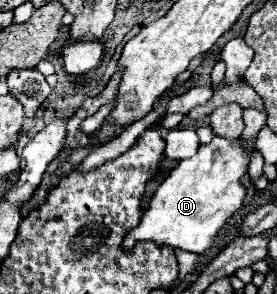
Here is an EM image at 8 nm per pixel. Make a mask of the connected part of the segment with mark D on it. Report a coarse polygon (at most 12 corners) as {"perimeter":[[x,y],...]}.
{"perimeter":[[213,136],[153,194],[123,246],[203,254],[241,208],[257,148]]}

